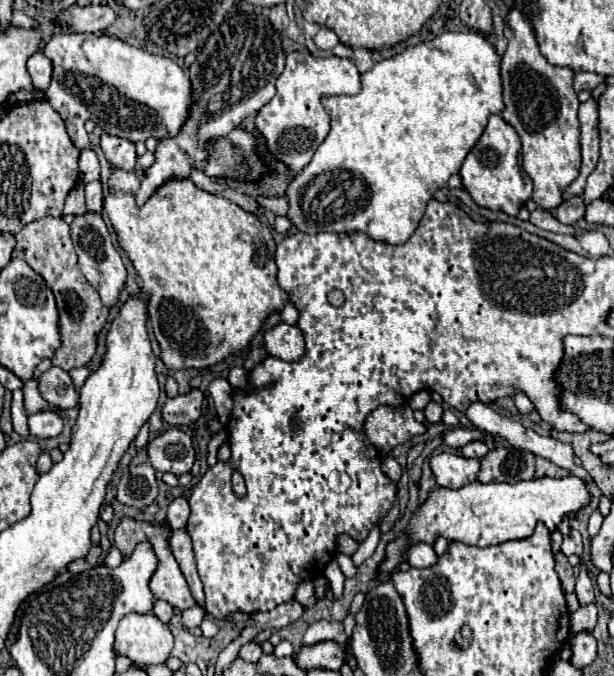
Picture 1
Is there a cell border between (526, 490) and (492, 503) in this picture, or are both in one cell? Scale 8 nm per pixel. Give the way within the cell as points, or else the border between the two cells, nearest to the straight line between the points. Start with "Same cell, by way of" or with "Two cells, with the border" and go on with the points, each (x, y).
Same cell, by way of (508, 494)

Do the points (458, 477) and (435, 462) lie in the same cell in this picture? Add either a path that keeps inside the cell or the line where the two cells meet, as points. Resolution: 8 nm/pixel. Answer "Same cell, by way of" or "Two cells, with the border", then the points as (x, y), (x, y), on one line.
Same cell, by way of (446, 471)

